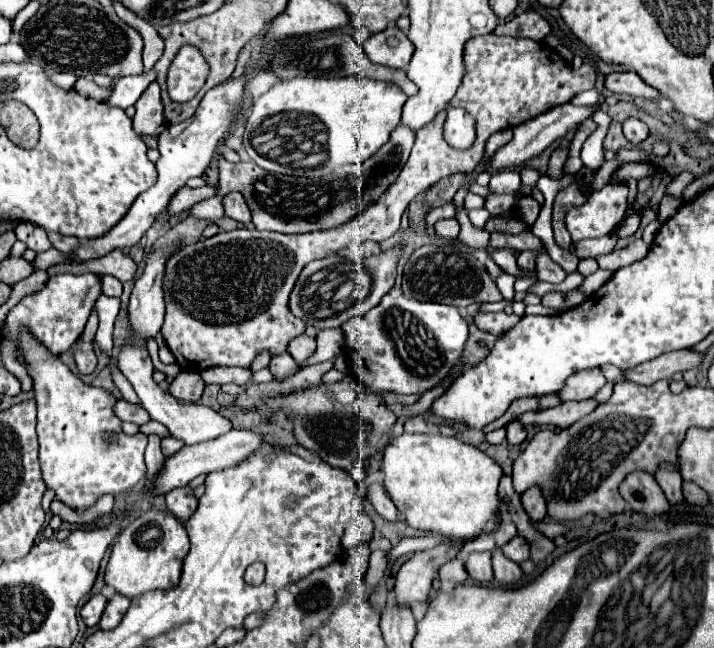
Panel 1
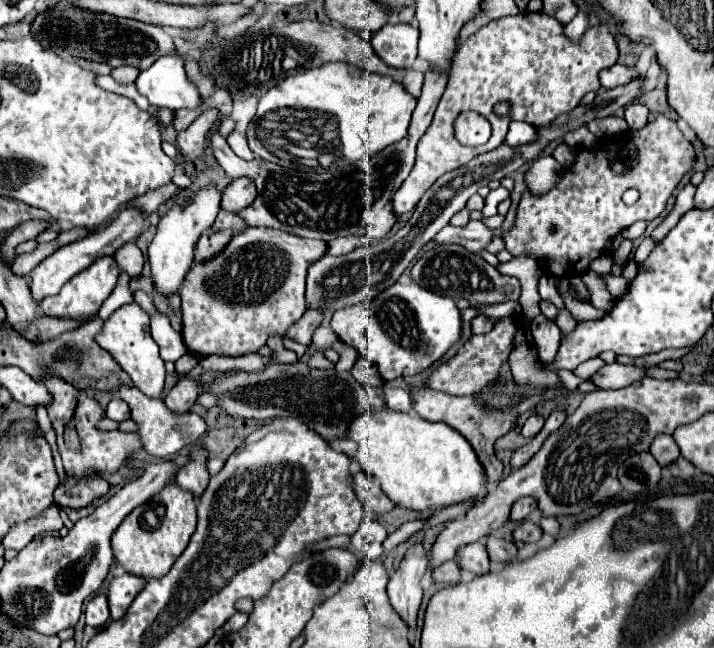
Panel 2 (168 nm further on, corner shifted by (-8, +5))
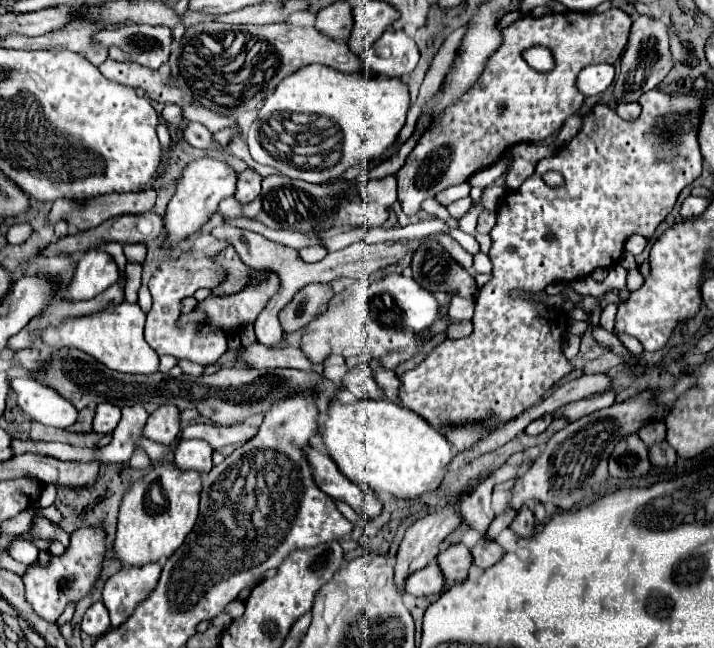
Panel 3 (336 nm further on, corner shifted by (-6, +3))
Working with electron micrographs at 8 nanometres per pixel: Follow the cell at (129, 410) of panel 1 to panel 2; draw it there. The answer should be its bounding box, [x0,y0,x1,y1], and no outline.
[106,399,130,423]

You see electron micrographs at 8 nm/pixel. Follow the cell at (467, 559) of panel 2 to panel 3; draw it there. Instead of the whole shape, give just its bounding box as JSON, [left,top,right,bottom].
[438,543,472,583]

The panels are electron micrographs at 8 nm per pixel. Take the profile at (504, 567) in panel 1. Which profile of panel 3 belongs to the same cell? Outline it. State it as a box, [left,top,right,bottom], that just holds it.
[472,539,504,569]

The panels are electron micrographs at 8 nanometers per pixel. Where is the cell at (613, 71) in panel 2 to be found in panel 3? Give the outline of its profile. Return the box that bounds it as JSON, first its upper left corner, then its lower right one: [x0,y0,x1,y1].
[578,65,614,97]

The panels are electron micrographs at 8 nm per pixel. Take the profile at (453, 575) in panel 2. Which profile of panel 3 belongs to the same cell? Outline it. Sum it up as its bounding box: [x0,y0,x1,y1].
[404,561,444,597]

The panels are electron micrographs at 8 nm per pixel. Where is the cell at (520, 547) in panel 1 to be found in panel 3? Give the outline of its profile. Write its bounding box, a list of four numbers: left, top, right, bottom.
[510,505,536,537]

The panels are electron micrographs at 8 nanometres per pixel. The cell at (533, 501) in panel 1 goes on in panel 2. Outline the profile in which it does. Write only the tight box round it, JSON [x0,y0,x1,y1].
[510,497,538,521]

